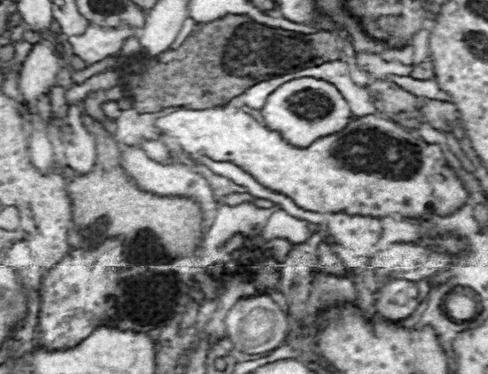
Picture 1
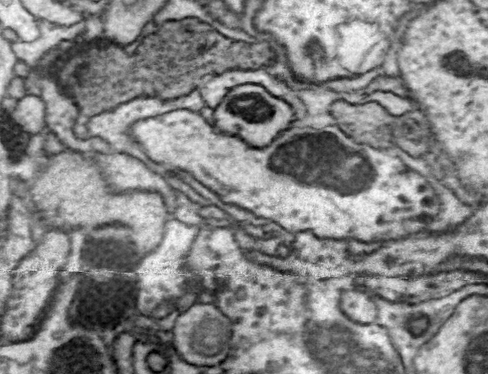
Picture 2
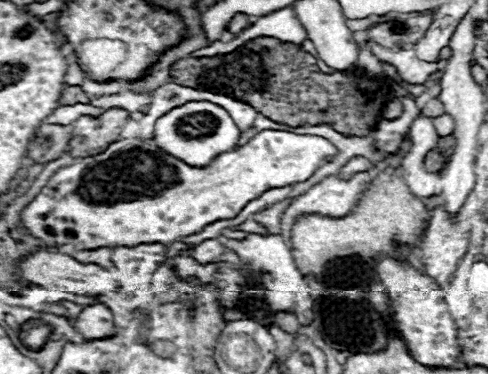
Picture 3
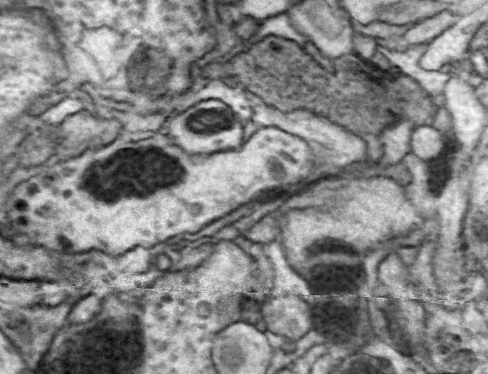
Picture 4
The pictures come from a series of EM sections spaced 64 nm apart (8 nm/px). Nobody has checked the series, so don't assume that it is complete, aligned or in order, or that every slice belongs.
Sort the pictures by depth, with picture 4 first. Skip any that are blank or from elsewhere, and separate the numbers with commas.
4, 2, 3, 1

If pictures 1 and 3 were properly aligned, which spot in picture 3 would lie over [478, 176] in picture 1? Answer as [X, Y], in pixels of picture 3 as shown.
[21, 200]

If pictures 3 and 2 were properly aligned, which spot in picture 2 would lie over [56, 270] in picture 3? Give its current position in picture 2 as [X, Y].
[395, 257]

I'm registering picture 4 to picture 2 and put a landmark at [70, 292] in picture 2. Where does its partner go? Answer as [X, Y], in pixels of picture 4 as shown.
[374, 317]

